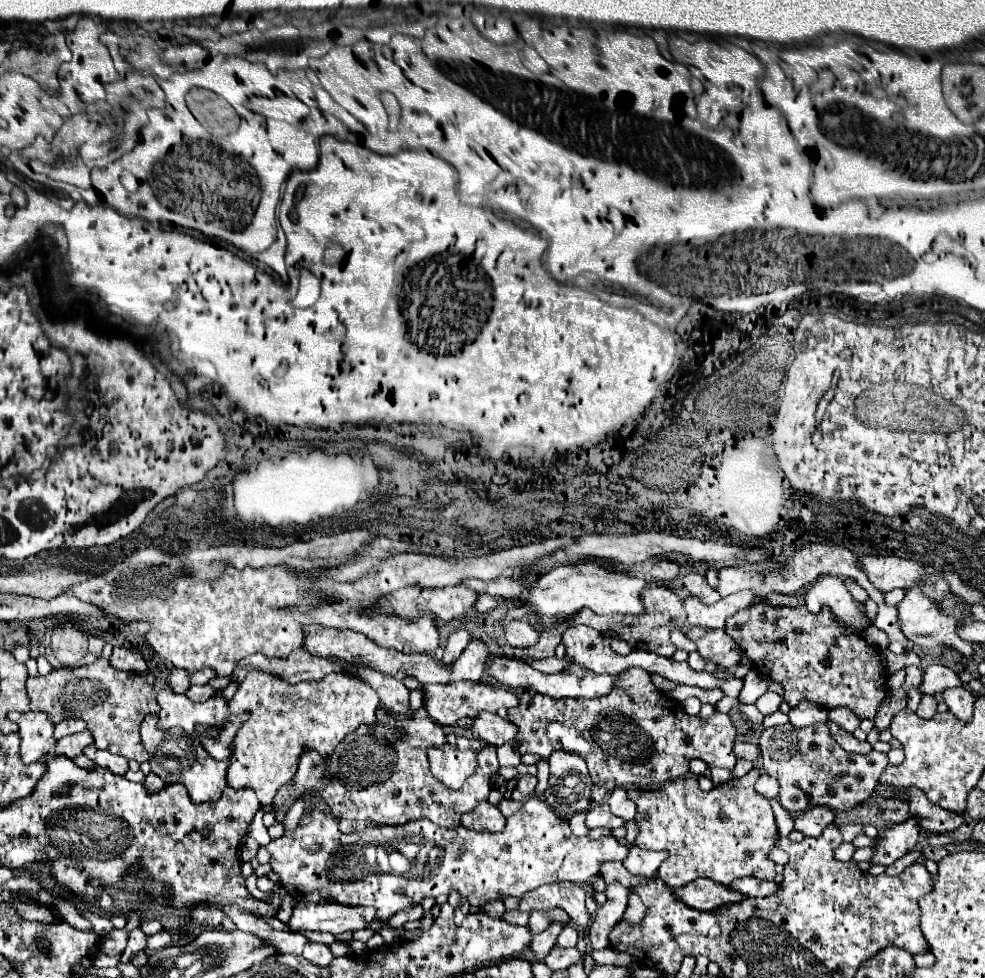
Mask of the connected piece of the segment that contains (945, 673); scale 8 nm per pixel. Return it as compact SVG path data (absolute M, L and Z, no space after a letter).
M927 666L925 668L925 676L923 676L923 684L921 690L923 694L935 694L935 692L943 692L945 688L953 688L953 686L961 686L963 682L959 680L959 676L947 668L947 666Z

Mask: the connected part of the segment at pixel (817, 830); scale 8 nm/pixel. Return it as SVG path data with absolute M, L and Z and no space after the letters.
M811 808L809 812L801 812L801 816L793 816L793 828L805 836L819 836L833 818L829 808Z

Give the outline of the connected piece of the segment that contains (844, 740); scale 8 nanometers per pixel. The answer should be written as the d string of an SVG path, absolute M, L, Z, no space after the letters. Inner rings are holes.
M831 720L827 722L827 726L829 726L833 738L837 740L837 744L839 744L843 750L853 752L853 754L869 754L869 752L871 752L871 744L869 744L869 742L859 742L859 740L855 740L853 734L845 732L841 726L837 726L837 724L831 722Z

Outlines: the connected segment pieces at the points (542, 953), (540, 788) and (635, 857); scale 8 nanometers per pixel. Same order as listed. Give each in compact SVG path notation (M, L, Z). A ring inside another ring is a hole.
M553 922L553 924L549 924L547 930L543 930L541 934L537 934L537 936L533 938L533 942L531 942L531 952L535 954L535 958L543 960L543 958L551 952L551 948L555 946L555 940L557 940L557 936L561 934L563 928L565 928L565 926L563 926L561 922Z
M543 760L543 762L539 762L539 764L537 764L537 768L539 768L539 772L537 772L539 784L537 784L537 788L535 788L535 794L539 796L539 794L543 794L543 792L545 792L545 788L547 788L547 778L549 778L549 766L547 766L547 762Z
M633 846L629 850L629 856L623 860L623 866L633 874L633 876L655 876L657 868L661 866L661 862L667 858L667 852L651 852L651 850L643 850Z

